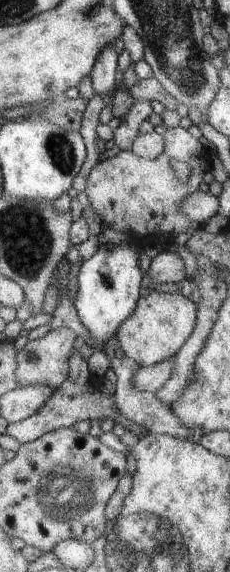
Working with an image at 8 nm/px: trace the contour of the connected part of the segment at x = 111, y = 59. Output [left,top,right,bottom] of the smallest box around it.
[89,45,118,106]

